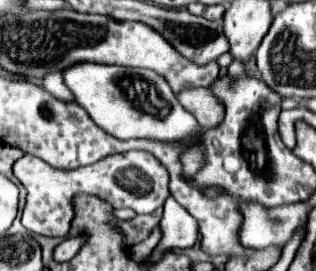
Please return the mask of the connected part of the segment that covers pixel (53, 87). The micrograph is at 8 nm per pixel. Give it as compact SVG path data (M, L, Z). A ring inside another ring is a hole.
M48 73L48 75L44 77L44 81L42 81L42 87L44 87L50 95L54 95L54 97L58 97L58 99L62 99L62 101L76 103L74 93L64 85L62 73Z

